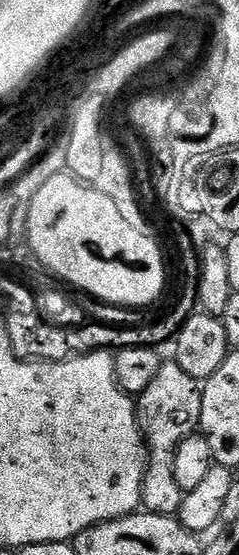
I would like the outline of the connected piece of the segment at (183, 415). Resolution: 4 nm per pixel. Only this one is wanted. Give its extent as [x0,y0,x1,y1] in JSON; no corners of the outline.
[137,361,202,516]

